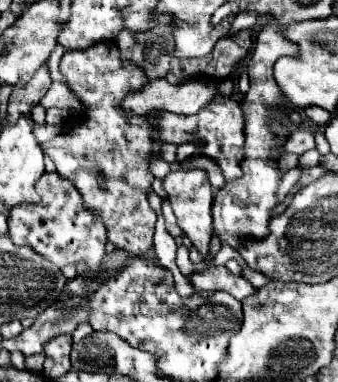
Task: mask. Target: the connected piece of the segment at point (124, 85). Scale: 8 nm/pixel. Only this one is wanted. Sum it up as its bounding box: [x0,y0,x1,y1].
[43,42,157,256]

